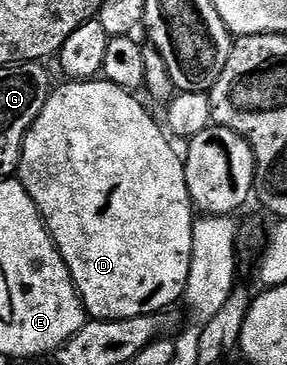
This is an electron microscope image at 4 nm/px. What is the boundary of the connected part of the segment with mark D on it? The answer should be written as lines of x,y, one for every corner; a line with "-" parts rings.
97,18
86,20
65,42
60,46
57,53
59,68
71,80
87,80
84,84
63,84
52,91
51,97
45,102
37,122
33,122
31,129
27,131
27,137
23,143
23,153
19,159
18,179
25,186
29,198
37,206
37,210
43,215
43,222
47,231
51,234
51,240
59,249
61,258
67,263
69,274
75,283
80,298
83,300
83,307
87,310
88,317
96,320
132,320
148,316
154,312
166,312
175,303
183,300
183,291
189,282
189,262
193,250
193,226
197,219
193,211
189,186
185,182
185,170
183,160
171,149
172,141
168,133
143,109
143,104
138,100
138,95
132,94
128,89
111,84
98,77
105,66
105,49
109,47
112,37
105,34
105,26

